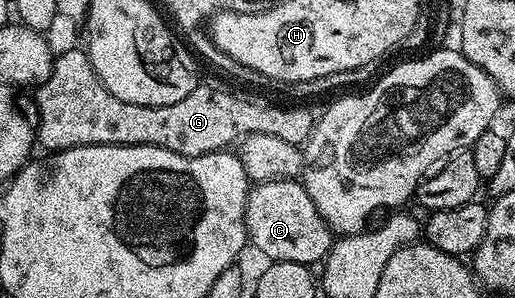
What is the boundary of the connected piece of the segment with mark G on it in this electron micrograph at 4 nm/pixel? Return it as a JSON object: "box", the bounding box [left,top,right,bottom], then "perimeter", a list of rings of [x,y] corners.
{"box":[35,47,315,157],"perimeter":[[[81,47],[69,49],[66,53],[58,52],[53,59],[51,75],[43,85],[36,86],[35,93],[35,137],[40,144],[42,141],[49,151],[60,151],[80,145],[154,145],[167,151],[175,151],[184,157],[198,157],[224,150],[228,141],[237,143],[253,133],[279,135],[279,139],[287,139],[287,143],[301,147],[313,134],[315,124],[314,114],[309,114],[305,109],[284,109],[283,106],[272,105],[269,101],[252,101],[251,98],[240,97],[229,89],[216,89],[215,86],[205,83],[198,84],[197,88],[191,91],[191,95],[187,95],[187,99],[179,99],[179,103],[163,107],[123,103],[123,99],[115,99],[111,91],[101,86],[101,81],[89,62],[89,54]]]}

